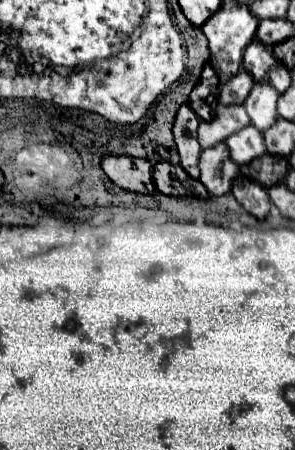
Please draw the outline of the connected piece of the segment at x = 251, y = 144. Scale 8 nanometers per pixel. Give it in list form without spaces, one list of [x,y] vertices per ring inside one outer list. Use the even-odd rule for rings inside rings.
[[[246,126],[240,132],[232,134],[226,140],[226,144],[230,148],[232,162],[238,164],[238,166],[244,166],[244,164],[248,164],[248,162],[266,154],[264,136],[254,126]]]

